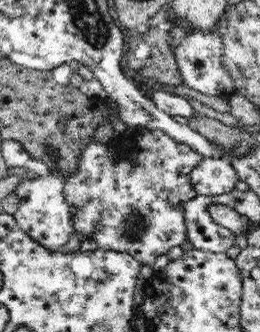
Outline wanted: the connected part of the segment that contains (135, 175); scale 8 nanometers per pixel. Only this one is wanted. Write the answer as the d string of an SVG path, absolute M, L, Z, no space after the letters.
M147 129L143 134L130 134L125 131L122 138L113 139L113 141L110 141L109 145L112 143L116 143L116 147L118 148L115 155L110 155L108 146L100 144L99 140L92 139L88 141L83 148L84 153L80 156L80 166L78 166L76 174L72 174L72 176L66 178L64 197L66 197L66 201L70 203L69 208L71 208L71 211L69 214L72 216L72 225L74 225L75 232L80 234L83 239L88 238L94 240L98 245L98 249L116 250L121 253L131 254L140 264L154 266L156 260L158 260L158 256L168 254L174 246L180 246L187 238L188 230L183 206L198 195L195 191L195 187L192 186L190 174L191 170L194 169L195 166L198 166L205 156L192 150L192 147L188 145L182 145L180 142L172 140L172 137L169 137L168 134L162 133L159 130Z

